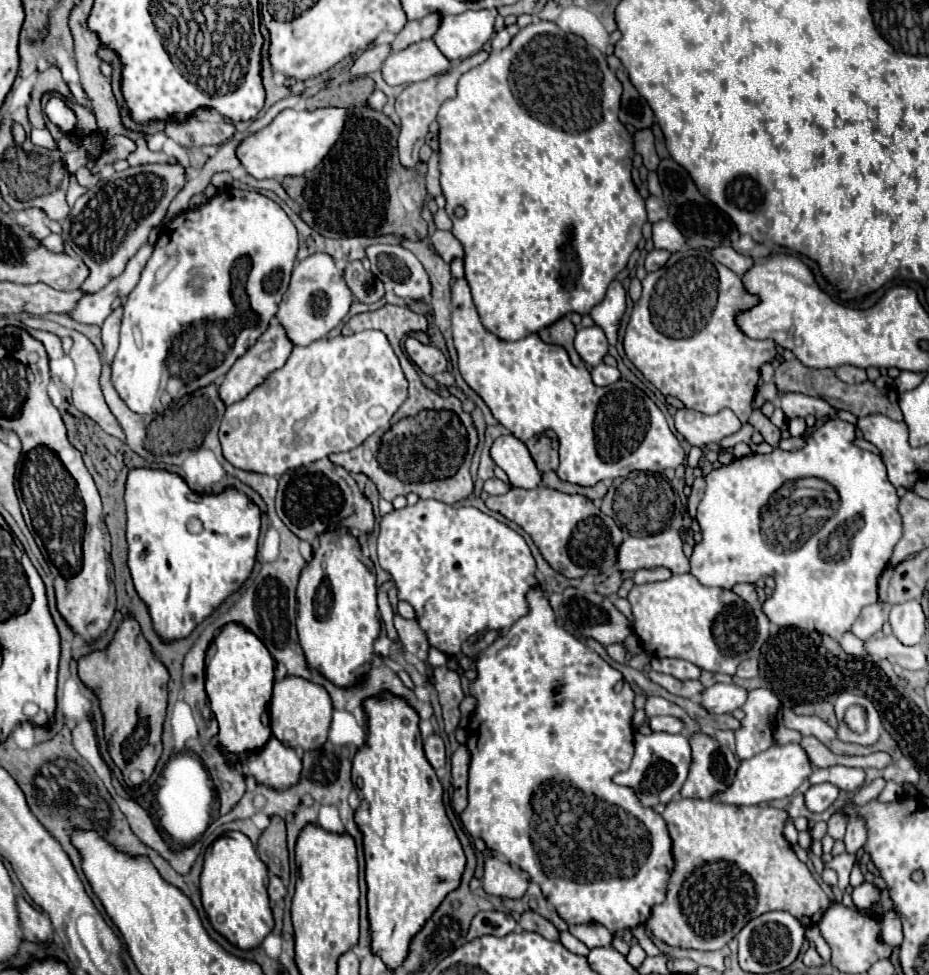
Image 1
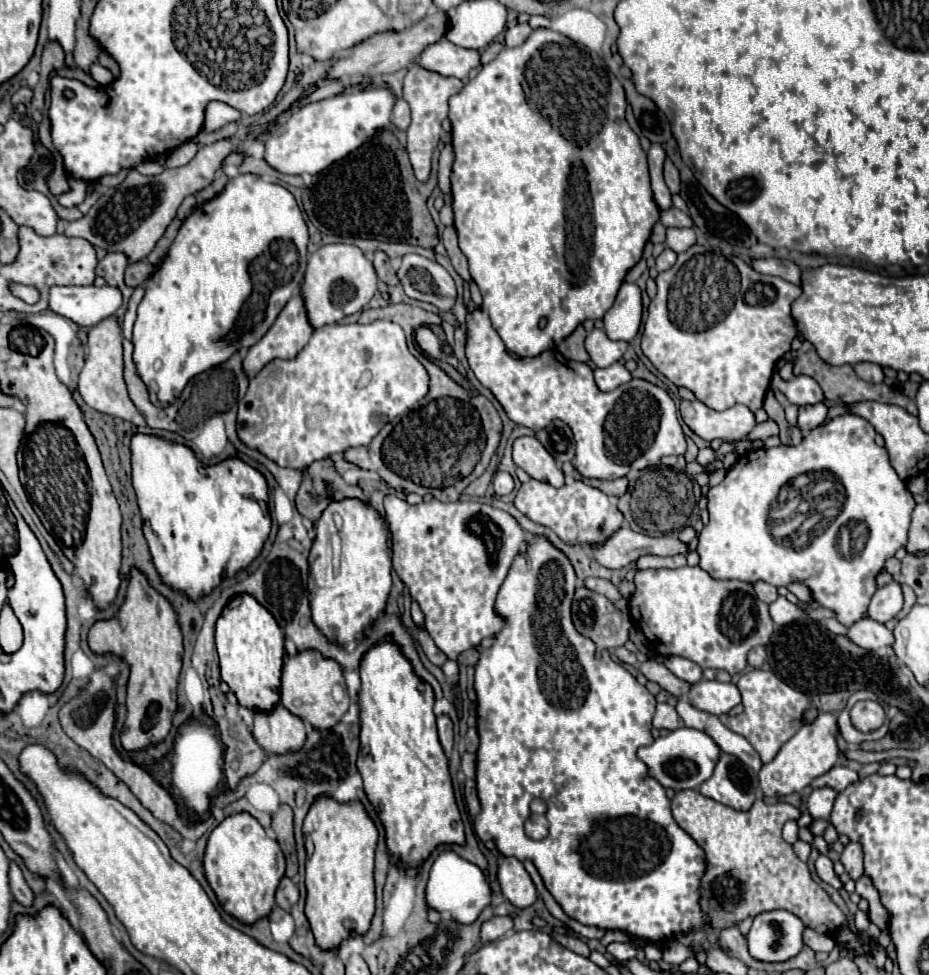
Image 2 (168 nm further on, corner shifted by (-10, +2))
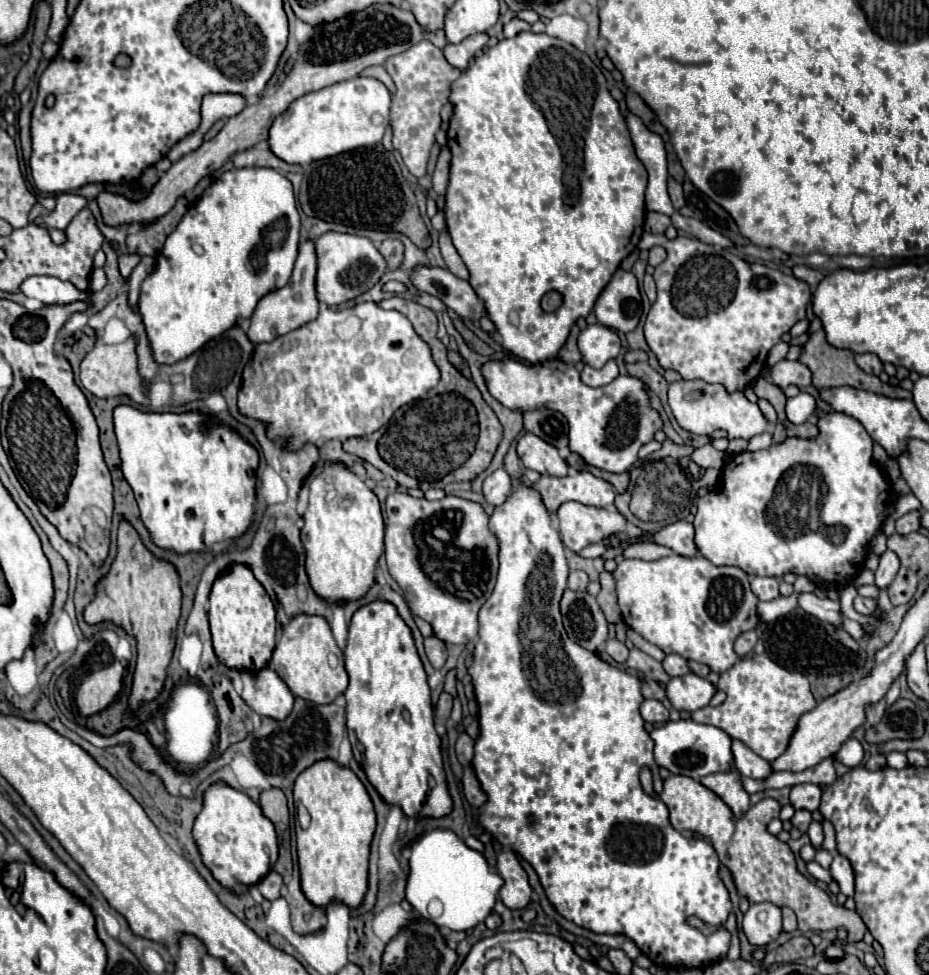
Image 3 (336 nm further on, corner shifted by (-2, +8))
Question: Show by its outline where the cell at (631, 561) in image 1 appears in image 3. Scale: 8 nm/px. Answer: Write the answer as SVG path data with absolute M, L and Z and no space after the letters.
M569 502L557 510L557 516L561 540L565 548L573 552L581 552L583 548L603 542L611 536L627 534L627 520L615 510L589 508Z

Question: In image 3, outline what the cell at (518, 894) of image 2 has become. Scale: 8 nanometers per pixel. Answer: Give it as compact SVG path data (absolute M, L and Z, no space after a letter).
M503 850L497 856L497 870L499 876L505 880L505 884L499 890L499 898L503 904L511 910L525 908L531 898L531 886L527 872L521 868L517 854L513 850Z

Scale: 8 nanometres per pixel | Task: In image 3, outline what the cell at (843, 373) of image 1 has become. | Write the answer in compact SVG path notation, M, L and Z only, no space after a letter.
M855 354L855 362L867 374L879 376L879 372L883 370L883 362L877 356L873 356L873 354Z

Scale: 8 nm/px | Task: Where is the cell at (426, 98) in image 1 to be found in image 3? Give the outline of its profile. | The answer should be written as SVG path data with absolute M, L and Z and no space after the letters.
M427 40L411 46L409 50L391 56L385 62L397 92L391 104L391 124L393 124L393 148L401 152L405 166L415 178L425 176L425 166L429 160L429 150L435 142L435 132L441 126L439 110L447 104L449 86L459 78L459 70L449 66L443 52Z

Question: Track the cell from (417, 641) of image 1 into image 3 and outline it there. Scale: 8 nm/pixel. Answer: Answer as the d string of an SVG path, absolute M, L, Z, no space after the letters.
M429 636L429 638L425 638L425 640L423 640L423 646L425 646L425 654L427 654L429 662L433 664L433 668L435 668L435 670L439 670L439 668L445 664L445 660L447 660L445 644L443 644L439 638Z

